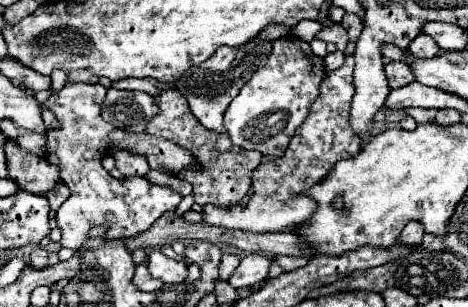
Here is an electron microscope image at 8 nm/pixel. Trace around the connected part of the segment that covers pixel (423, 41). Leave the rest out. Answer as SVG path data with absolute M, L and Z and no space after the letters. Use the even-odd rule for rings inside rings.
M423 32L409 44L409 50L411 50L415 56L419 56L419 58L433 58L433 56L439 54L437 42L435 42L431 36L423 34Z

